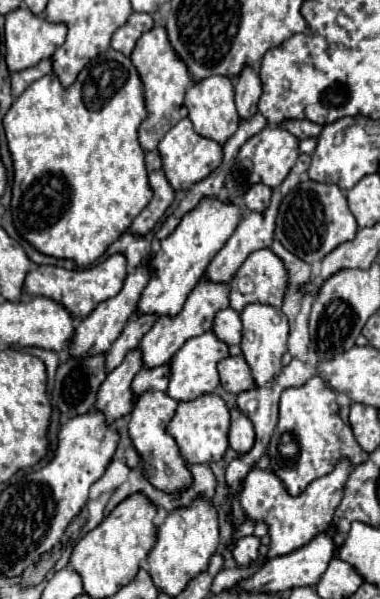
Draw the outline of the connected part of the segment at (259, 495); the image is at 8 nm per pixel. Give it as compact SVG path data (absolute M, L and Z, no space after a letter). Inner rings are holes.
M340 459L334 469L312 481L304 493L292 497L288 493L288 489L284 489L284 483L280 481L280 477L276 477L276 473L272 473L270 469L254 469L248 473L248 477L244 479L244 489L240 493L240 505L246 513L246 517L254 519L254 521L266 521L268 523L268 531L270 531L270 551L268 551L268 559L278 557L278 555L286 555L292 553L300 547L304 547L308 541L312 541L312 537L316 537L316 533L328 529L332 515L336 511L336 507L340 505L342 493L344 493L344 485L348 479L348 473L352 473L354 465L348 459Z

